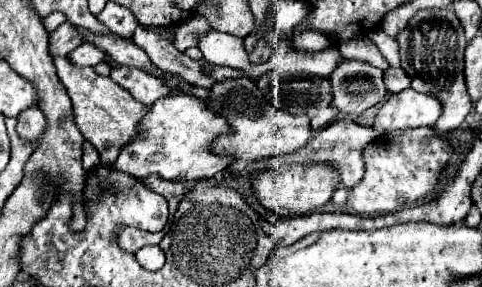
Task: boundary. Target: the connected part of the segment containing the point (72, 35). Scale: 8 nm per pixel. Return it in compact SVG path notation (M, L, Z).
M64 22L54 30L54 36L50 36L50 40L54 40L54 52L62 52L62 56L66 56L84 42L84 36L78 26Z

